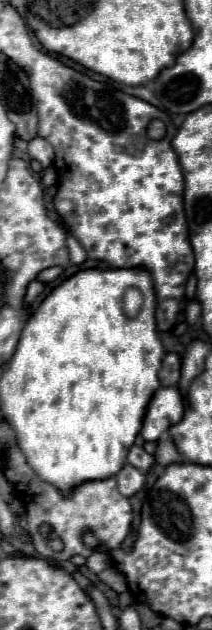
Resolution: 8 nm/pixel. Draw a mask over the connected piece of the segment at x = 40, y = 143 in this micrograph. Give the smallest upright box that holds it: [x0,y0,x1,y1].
[27,136,55,168]

